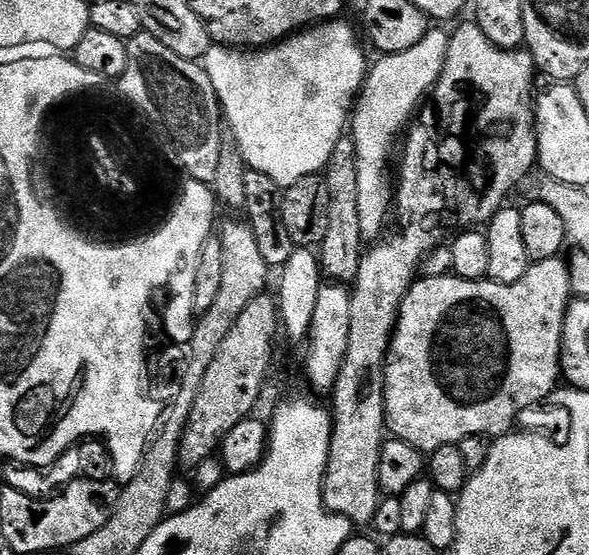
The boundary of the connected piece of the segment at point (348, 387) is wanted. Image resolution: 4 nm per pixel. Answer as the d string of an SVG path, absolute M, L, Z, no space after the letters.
M469 21L469 23L463 24L457 32L454 30L450 34L449 52L445 58L445 67L441 70L439 81L433 86L432 92L427 99L427 105L422 106L418 110L415 118L407 128L407 134L404 136L404 139L406 138L405 152L401 155L401 172L398 175L396 172L395 175L397 231L391 232L389 236L386 234L384 237L378 238L361 256L359 273L351 284L351 334L347 337L347 357L343 357L343 369L339 369L339 377L335 381L331 392L331 398L333 398L333 407L331 406L333 432L331 433L331 445L329 446L329 460L325 466L325 484L321 486L321 494L329 514L347 517L347 521L352 523L354 528L365 529L372 524L375 517L375 509L379 509L383 498L381 486L379 485L379 453L381 452L381 446L387 438L387 428L385 426L385 358L389 352L389 342L393 339L393 328L397 325L397 314L401 308L401 302L404 301L405 294L408 293L410 287L413 286L418 278L419 272L417 270L420 269L421 262L441 242L444 244L450 236L460 232L462 229L477 229L482 225L488 224L489 220L493 218L493 214L496 211L500 211L502 207L510 202L509 194L532 173L533 167L535 171L535 168L538 166L533 75L535 76L535 64L533 56L529 54L528 50L504 51L499 49L495 44L487 41L487 33L483 33L483 29L479 29L476 22Z

